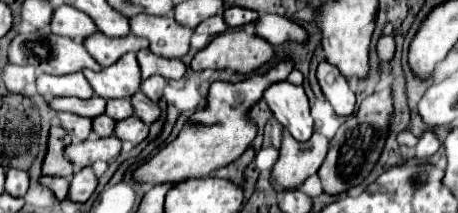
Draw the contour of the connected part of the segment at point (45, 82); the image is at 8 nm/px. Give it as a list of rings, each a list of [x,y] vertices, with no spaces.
[[[69,73],[69,75],[39,75],[37,77],[37,91],[45,97],[79,97],[89,99],[93,97],[93,89],[83,77],[83,73]]]

